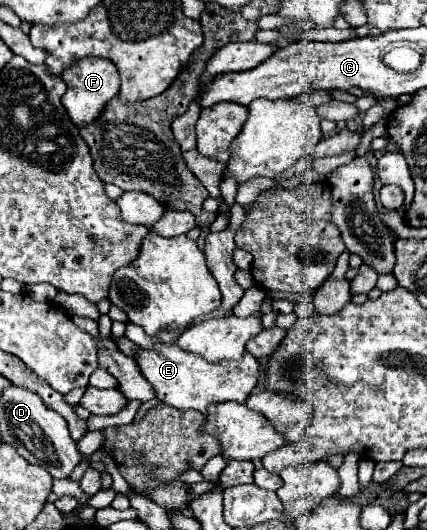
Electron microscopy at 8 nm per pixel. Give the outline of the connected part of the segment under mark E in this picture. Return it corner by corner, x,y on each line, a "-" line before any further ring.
157,343
151,349
139,347
135,361
141,369
141,375
155,389
155,395
159,401
181,411
197,409
203,415
207,413
207,405
211,403
223,403
223,401
245,403
251,389
257,385
257,377
259,377
259,363
249,353
245,353
243,359
233,361
233,367
231,367
227,361
219,361
219,363
203,361
201,355
183,351
175,343
173,345

